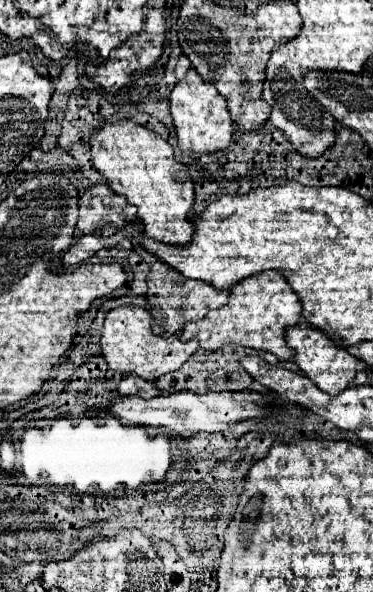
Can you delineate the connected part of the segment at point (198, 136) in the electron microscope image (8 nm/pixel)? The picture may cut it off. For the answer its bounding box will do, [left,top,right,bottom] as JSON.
[169,68,235,152]

